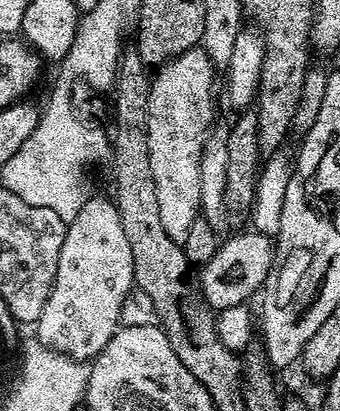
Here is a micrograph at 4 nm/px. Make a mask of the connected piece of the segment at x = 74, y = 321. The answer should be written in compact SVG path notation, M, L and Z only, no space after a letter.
M89 196L78 211L78 216L65 228L55 280L34 329L37 342L80 362L95 359L118 330L121 309L134 286L133 253L115 202L111 198Z

